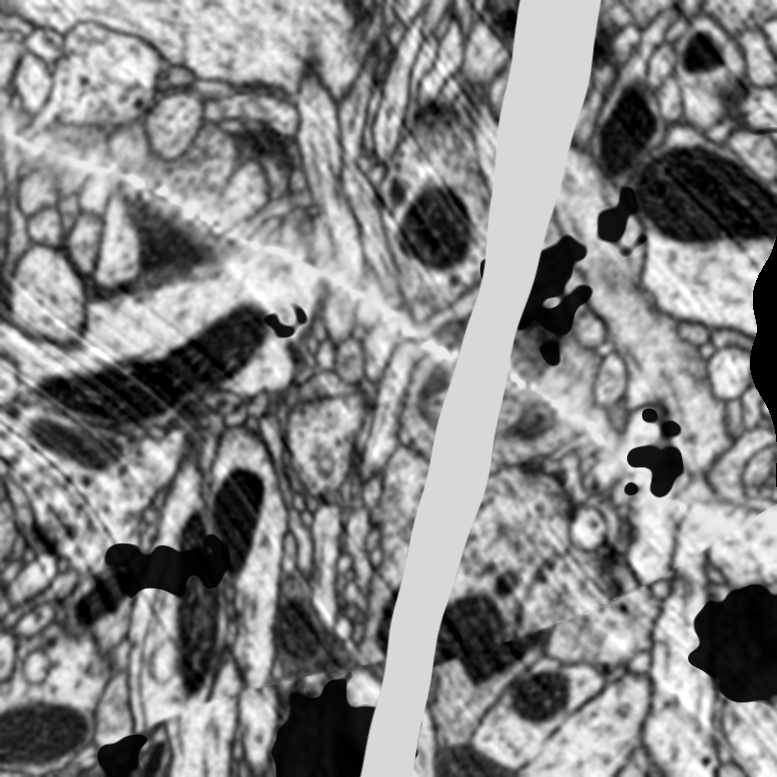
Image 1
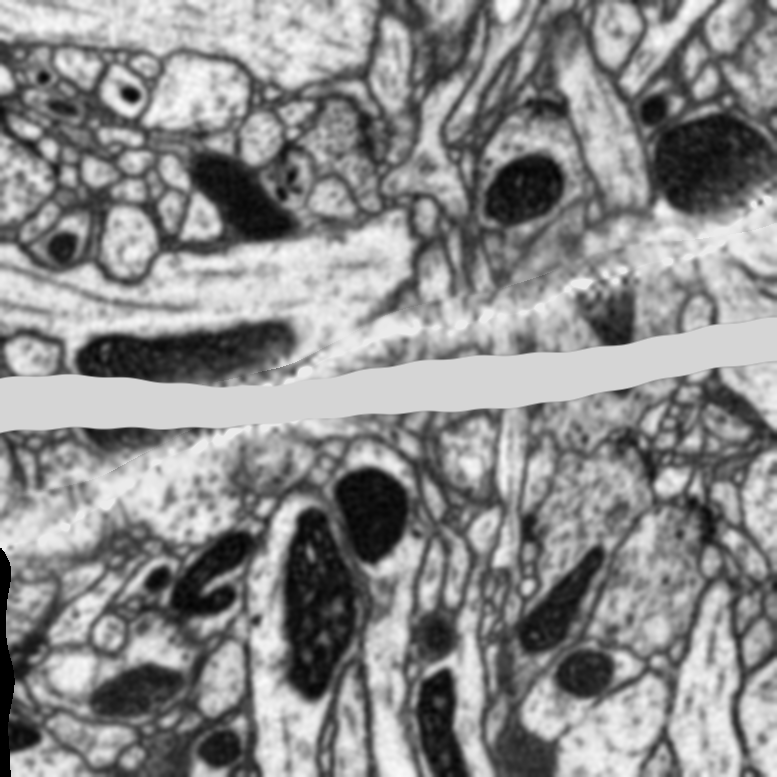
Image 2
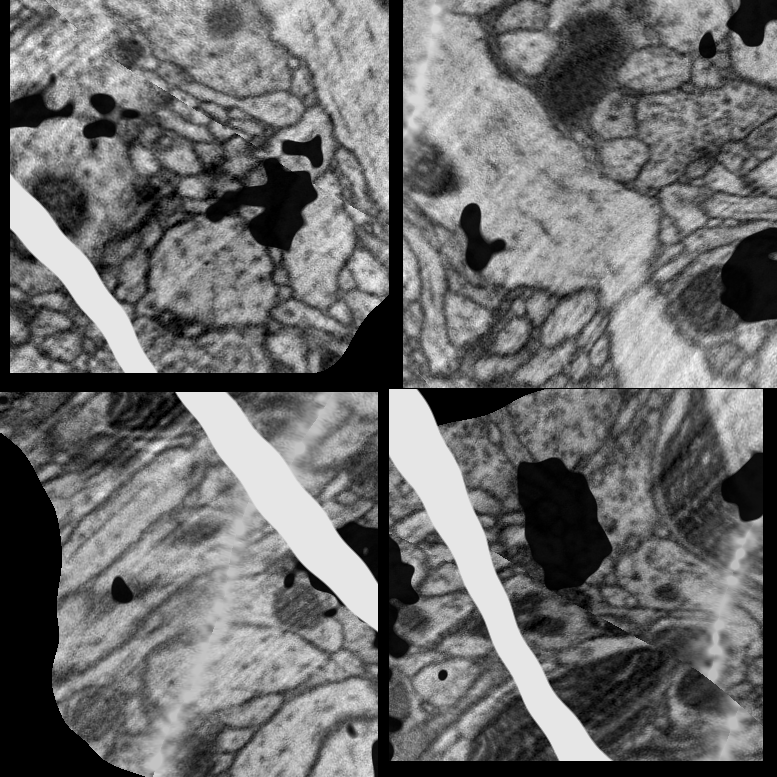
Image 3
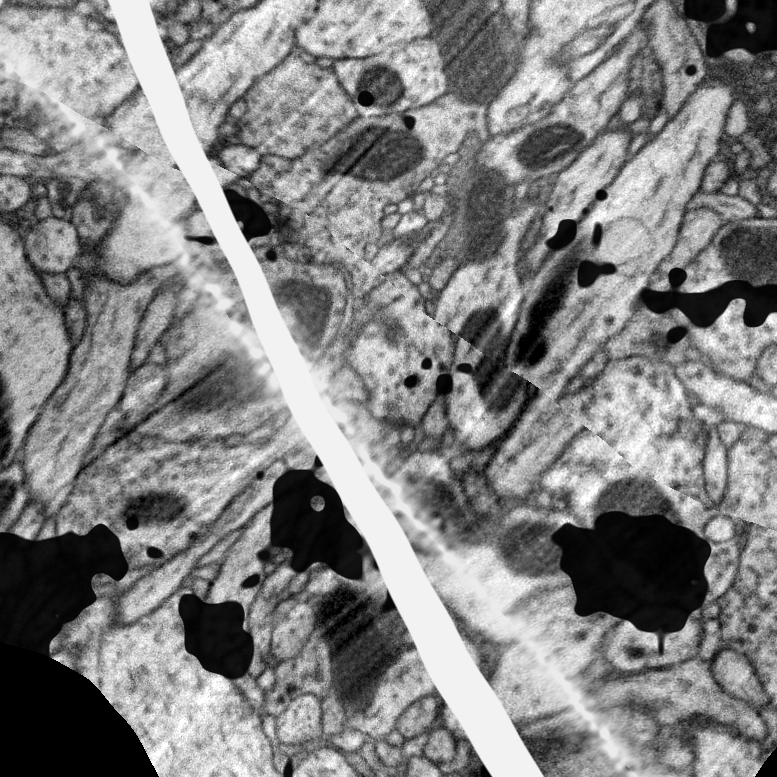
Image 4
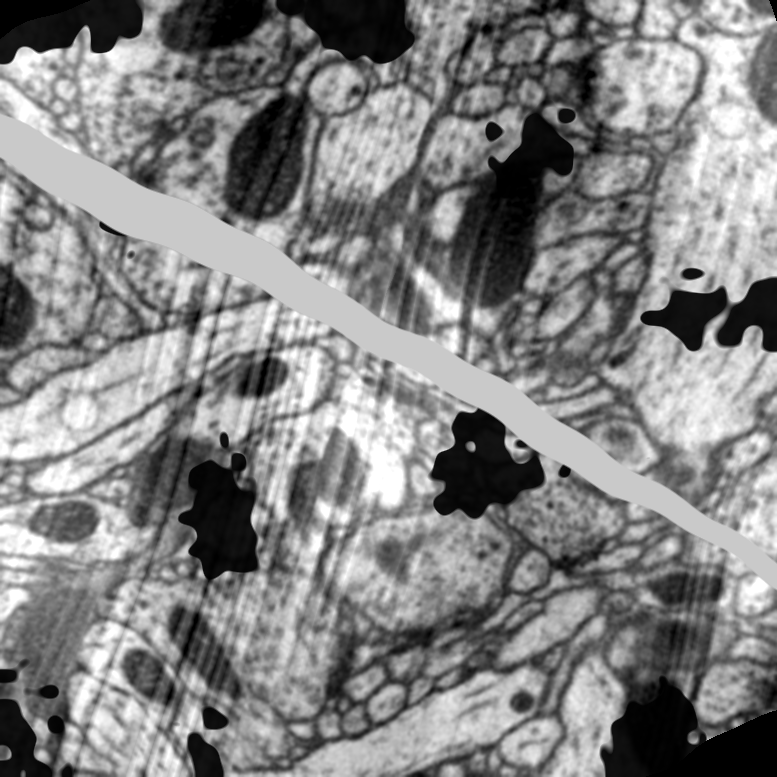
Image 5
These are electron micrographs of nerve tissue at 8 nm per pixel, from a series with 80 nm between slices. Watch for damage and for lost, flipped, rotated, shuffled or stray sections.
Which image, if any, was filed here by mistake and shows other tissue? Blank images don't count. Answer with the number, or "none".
none

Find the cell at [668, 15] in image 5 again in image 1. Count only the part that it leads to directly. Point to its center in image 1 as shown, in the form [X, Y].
[45, 43]

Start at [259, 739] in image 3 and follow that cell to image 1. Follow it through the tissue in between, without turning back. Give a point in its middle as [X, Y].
[683, 729]

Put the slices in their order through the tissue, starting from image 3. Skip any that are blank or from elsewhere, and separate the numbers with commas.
3, 2, 1, 4, 5

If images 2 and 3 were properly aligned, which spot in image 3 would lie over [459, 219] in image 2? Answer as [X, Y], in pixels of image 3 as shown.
[657, 268]

